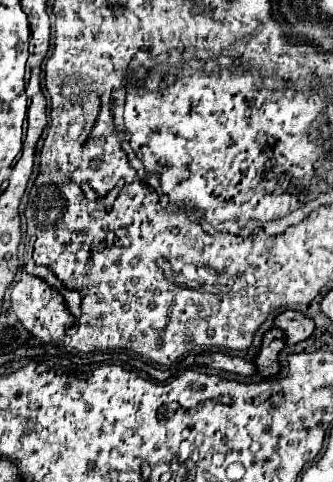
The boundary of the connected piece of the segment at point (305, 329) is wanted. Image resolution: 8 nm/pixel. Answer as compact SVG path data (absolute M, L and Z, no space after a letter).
M283 311L275 319L275 327L283 329L283 333L287 335L287 345L295 345L299 341L305 341L315 331L315 323L299 311Z

